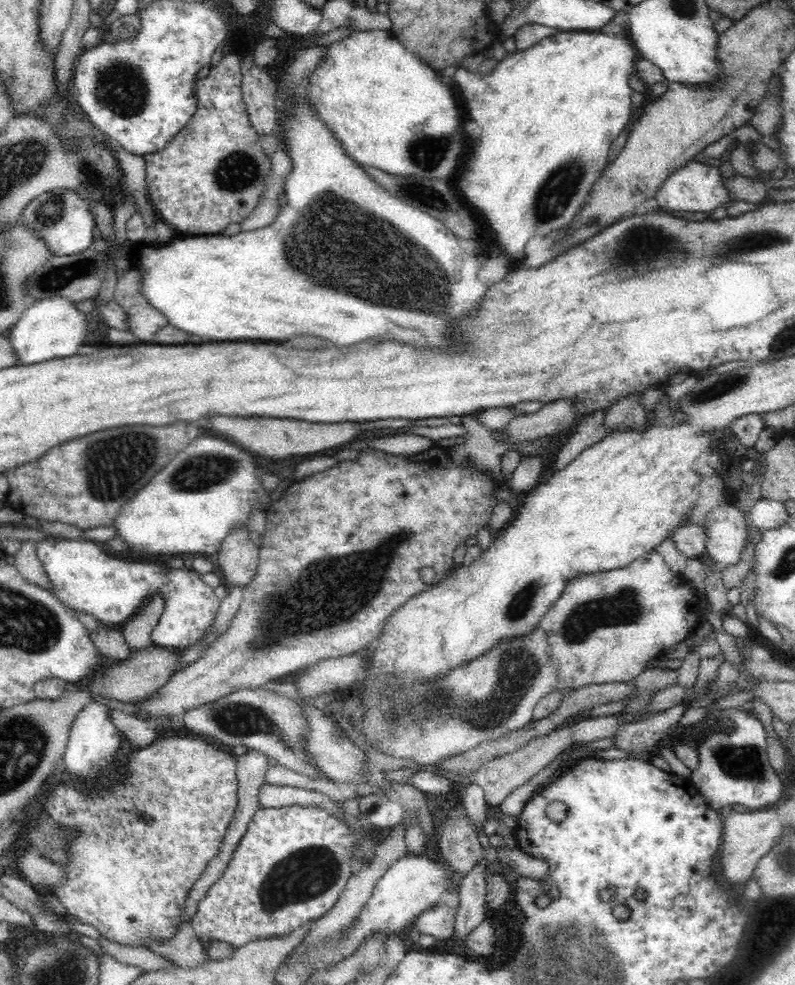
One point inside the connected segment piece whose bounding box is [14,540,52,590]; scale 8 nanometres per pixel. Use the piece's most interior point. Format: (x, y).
(30, 567)

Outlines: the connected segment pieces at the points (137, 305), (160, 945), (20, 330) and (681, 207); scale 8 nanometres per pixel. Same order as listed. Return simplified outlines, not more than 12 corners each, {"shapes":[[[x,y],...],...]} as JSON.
{"shapes":[[[142,274],[118,277],[114,300],[138,341],[169,326],[140,292]],[[192,922],[166,942],[146,940],[152,952],[182,968],[209,960]],[[70,299],[32,302],[8,340],[17,365],[78,354],[87,318]],[[692,159],[654,197],[668,211],[709,213],[733,202],[719,167]]]}

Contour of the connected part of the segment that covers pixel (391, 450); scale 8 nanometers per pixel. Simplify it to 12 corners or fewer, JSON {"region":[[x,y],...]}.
{"region":[[412,434],[374,438],[365,450],[407,457],[434,446]]}

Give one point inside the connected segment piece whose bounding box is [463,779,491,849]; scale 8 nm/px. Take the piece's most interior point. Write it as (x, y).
(477, 809)

